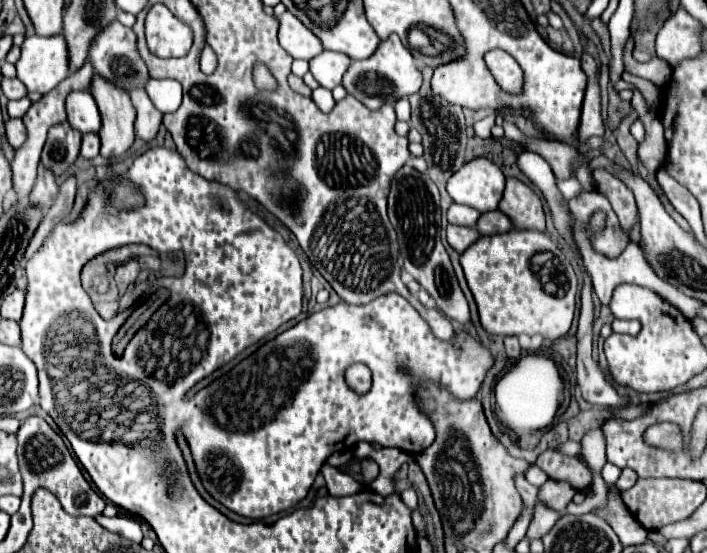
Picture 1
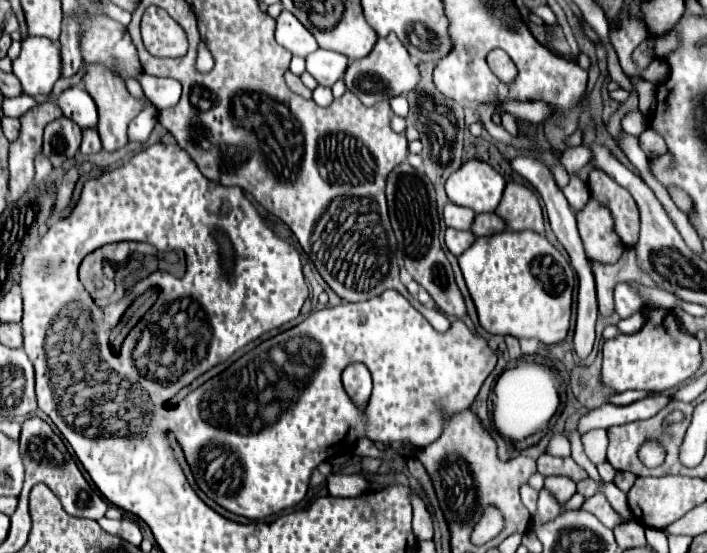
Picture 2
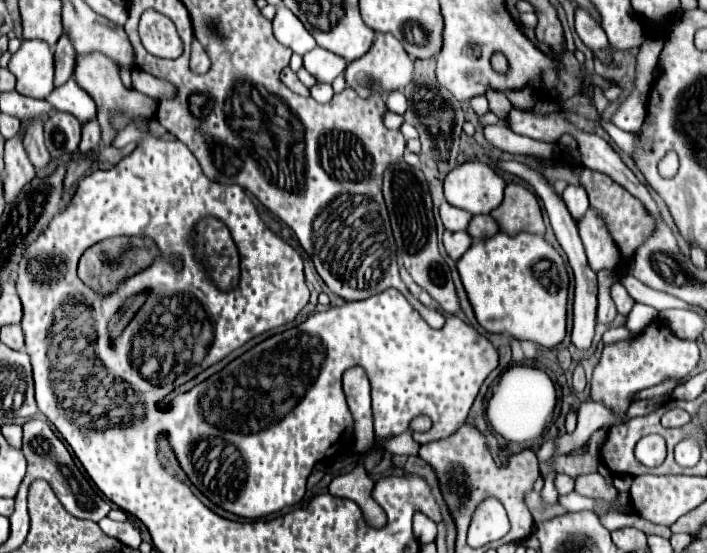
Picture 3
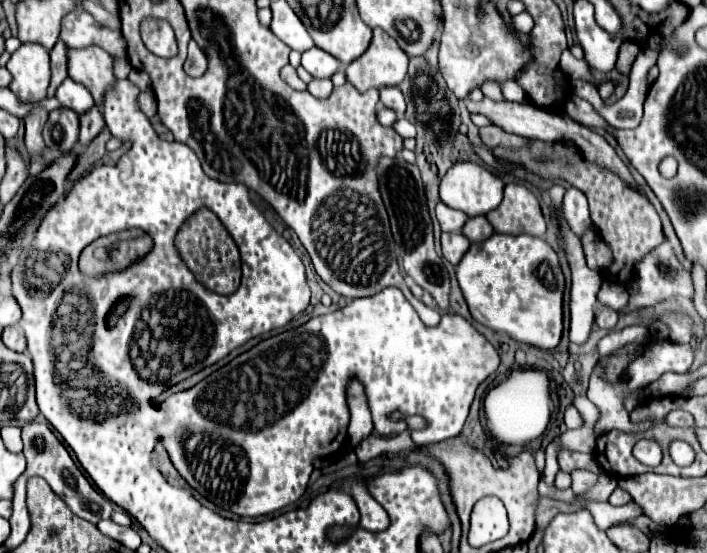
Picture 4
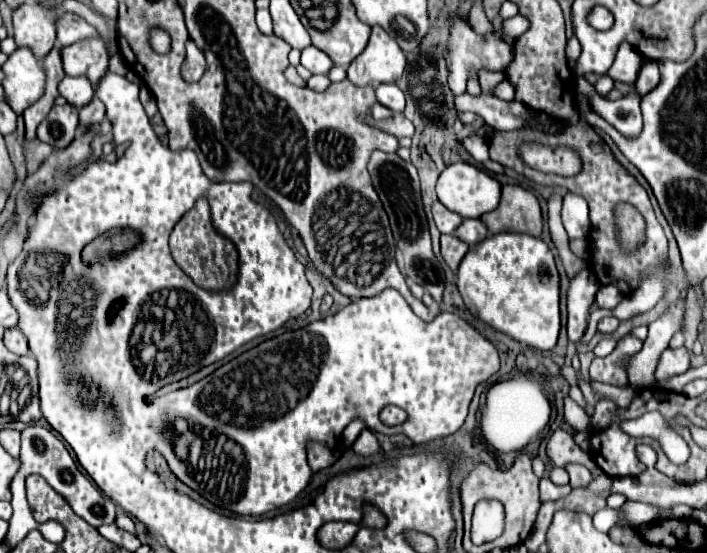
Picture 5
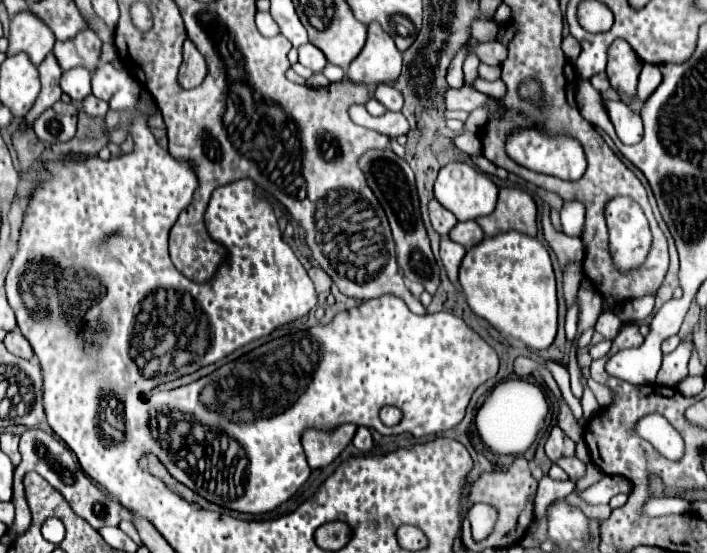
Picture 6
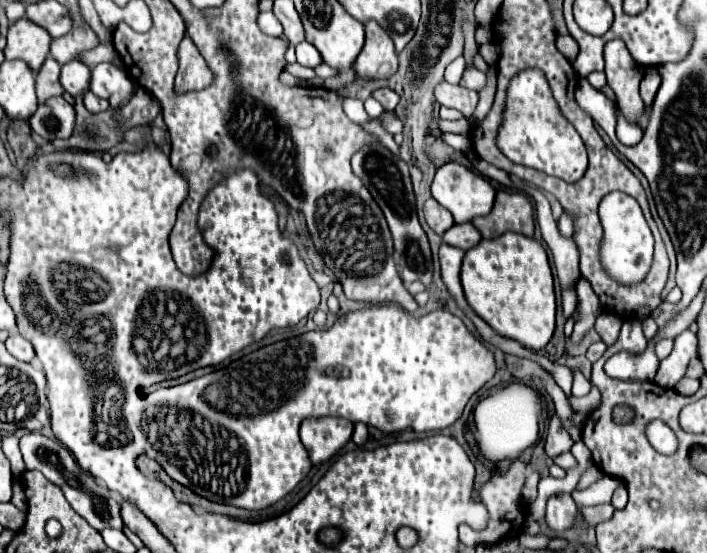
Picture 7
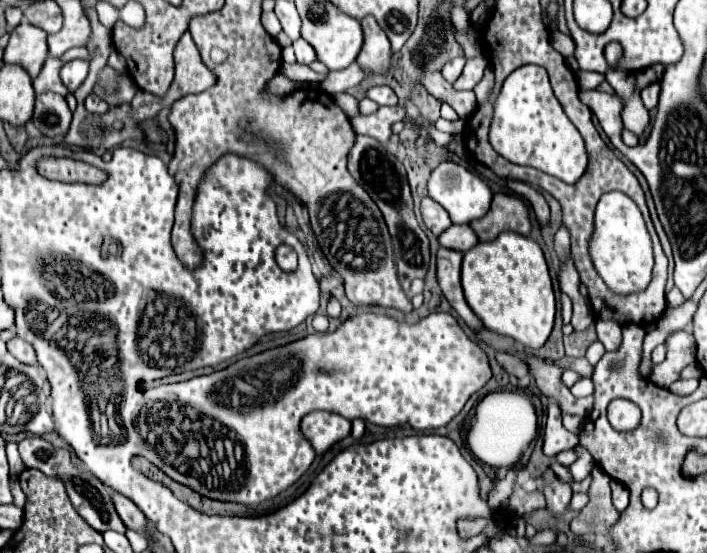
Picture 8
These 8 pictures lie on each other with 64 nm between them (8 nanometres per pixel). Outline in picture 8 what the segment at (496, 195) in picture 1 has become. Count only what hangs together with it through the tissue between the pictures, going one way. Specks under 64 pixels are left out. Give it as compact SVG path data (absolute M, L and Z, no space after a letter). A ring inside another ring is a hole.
M450 160L442 162L438 168L432 170L428 178L428 196L446 208L452 224L468 224L476 218L482 218L490 210L490 202L492 202L492 190L488 188L488 184L480 176L464 168L462 164Z

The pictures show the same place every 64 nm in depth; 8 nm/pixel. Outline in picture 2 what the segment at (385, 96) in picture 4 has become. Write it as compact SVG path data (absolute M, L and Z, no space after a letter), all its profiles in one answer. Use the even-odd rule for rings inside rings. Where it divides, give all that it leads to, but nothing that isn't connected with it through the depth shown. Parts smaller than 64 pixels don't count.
M394 96L392 100L390 100L390 108L392 108L392 112L394 114L398 114L398 116L406 116L408 114L408 100L406 100L406 96Z

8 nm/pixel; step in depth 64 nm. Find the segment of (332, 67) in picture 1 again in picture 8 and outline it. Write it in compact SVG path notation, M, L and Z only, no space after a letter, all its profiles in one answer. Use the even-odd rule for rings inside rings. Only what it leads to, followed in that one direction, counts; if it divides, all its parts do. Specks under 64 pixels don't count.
M302 38L294 40L292 46L294 46L294 52L296 52L296 60L300 64L310 64L310 62L316 60L316 52L314 52L314 48L306 40L302 40Z

